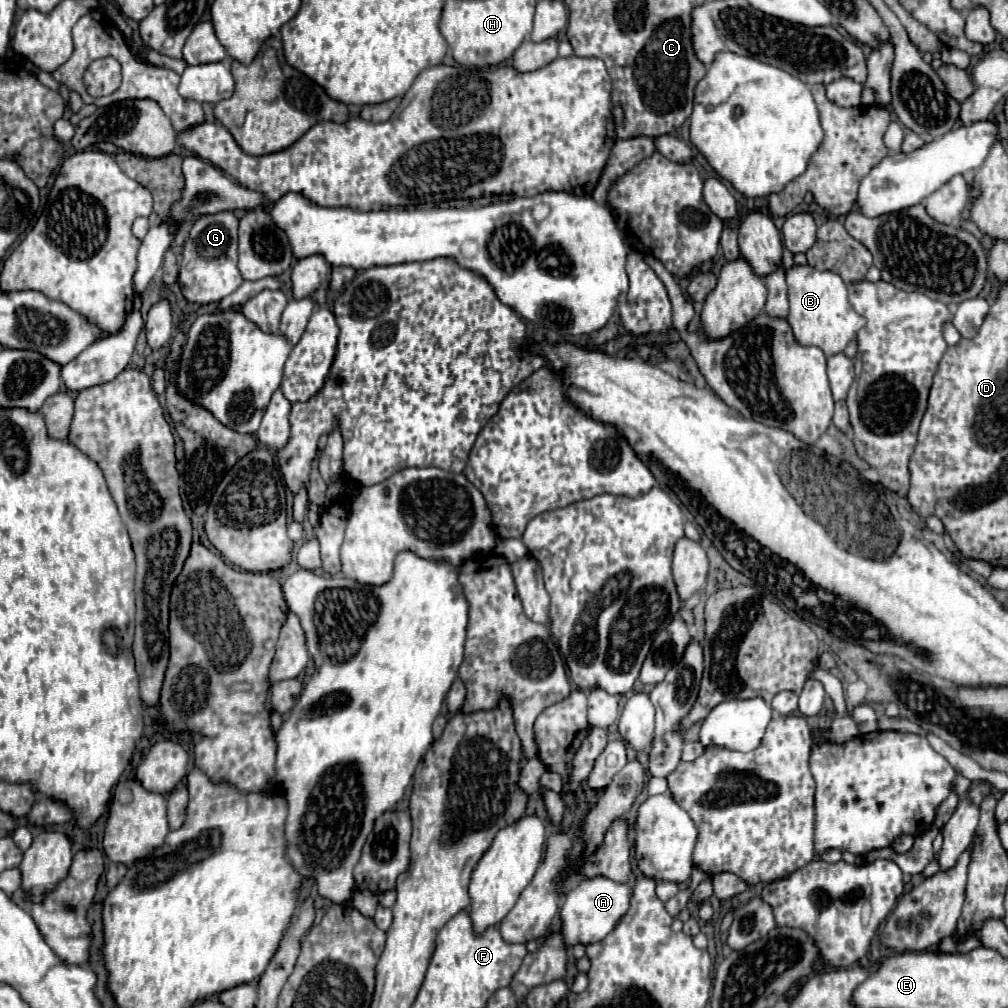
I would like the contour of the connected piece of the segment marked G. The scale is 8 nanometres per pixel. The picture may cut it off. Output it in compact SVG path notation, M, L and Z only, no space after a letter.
M218 213L200 217L184 243L184 259L180 265L178 283L182 287L182 295L192 303L216 303L222 297L230 295L234 289L240 287L242 277L236 269L238 263L238 219L234 213Z

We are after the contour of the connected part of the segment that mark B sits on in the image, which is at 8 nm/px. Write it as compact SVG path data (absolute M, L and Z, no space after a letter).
M794 265L790 271L786 271L786 283L790 299L790 313L786 321L790 323L796 341L800 345L820 347L826 357L842 353L846 345L856 337L856 333L864 327L864 319L848 303L844 281L836 273L816 271L810 265Z

